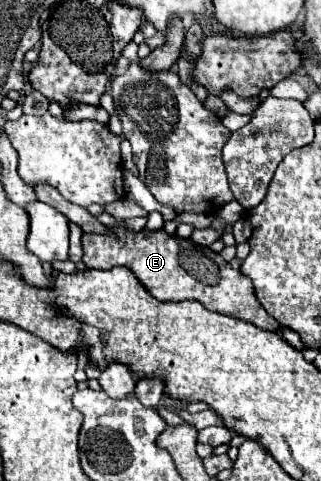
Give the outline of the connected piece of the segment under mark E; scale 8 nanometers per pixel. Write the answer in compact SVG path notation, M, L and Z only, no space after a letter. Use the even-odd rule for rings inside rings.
M115 226L111 230L115 232L115 236L83 234L83 252L85 252L83 264L87 268L109 270L113 266L125 266L139 278L145 290L161 302L197 300L207 310L217 310L221 314L243 318L263 330L273 330L273 332L279 330L279 322L273 316L269 316L257 302L251 280L243 276L239 270L233 270L211 248L193 246L191 240L169 236L163 229L157 232L147 232L144 229L137 234L127 232L123 226ZM183 258L189 258L189 270L185 270Z

